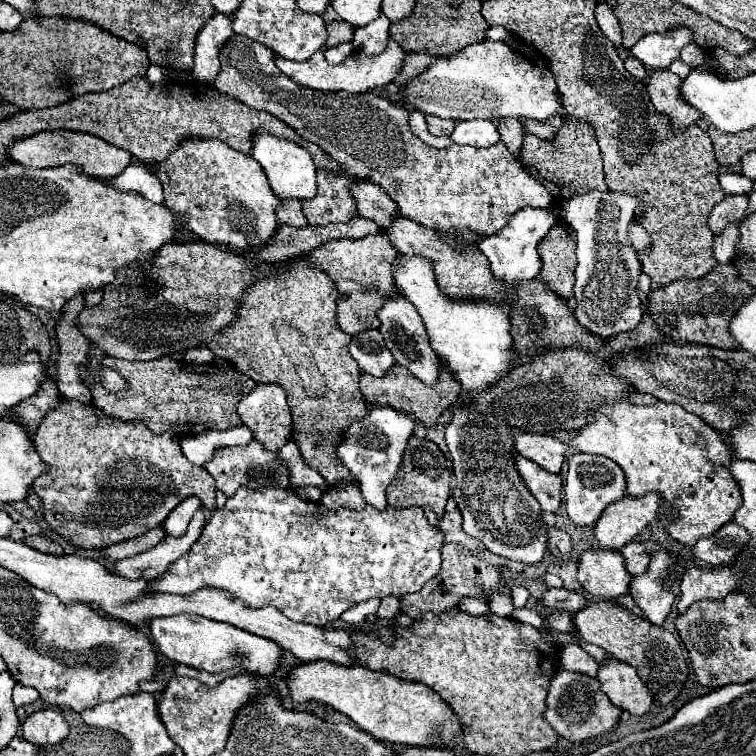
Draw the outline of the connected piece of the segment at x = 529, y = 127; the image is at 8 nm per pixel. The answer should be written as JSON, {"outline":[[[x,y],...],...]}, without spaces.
{"outline":[[[552,115],[550,121],[544,121],[544,123],[534,121],[534,119],[526,119],[524,129],[526,129],[526,133],[532,133],[532,135],[536,135],[536,137],[552,139],[552,137],[558,133],[558,129],[562,127],[562,123],[564,123],[562,115]]]}

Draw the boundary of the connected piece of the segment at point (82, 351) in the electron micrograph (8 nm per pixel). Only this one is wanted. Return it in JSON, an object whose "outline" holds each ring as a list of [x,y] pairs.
{"outline":[[[84,295],[72,297],[62,307],[62,319],[56,325],[56,341],[58,341],[56,383],[62,399],[74,399],[88,405],[92,401],[92,395],[80,377],[80,367],[88,361],[90,341],[74,325],[74,319],[82,309],[84,309]]]}

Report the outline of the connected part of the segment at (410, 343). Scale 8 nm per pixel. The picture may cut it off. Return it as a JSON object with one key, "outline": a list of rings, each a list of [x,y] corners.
{"outline":[[[400,295],[400,297],[388,299],[384,303],[384,307],[378,311],[378,319],[382,323],[380,325],[380,333],[384,337],[384,343],[390,349],[390,353],[394,355],[396,363],[406,367],[422,383],[434,385],[436,379],[438,379],[438,371],[440,371],[440,359],[434,355],[434,351],[432,351],[432,347],[428,343],[428,335],[426,335],[424,323],[422,323],[416,307],[408,299],[404,299]]]}

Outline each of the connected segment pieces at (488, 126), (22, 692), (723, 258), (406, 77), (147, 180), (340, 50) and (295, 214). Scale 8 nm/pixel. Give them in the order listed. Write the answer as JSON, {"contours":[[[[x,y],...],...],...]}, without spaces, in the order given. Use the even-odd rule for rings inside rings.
{"contours":[[[[460,121],[450,135],[452,143],[456,145],[472,145],[472,147],[492,147],[500,141],[498,129],[492,121]]],[[[16,685],[14,687],[14,693],[12,693],[12,701],[14,701],[14,707],[22,707],[22,705],[30,705],[38,699],[38,691],[36,689],[30,689],[30,687],[24,687],[24,685]]],[[[738,223],[728,225],[726,231],[722,231],[720,235],[714,237],[713,255],[720,263],[728,263],[734,257],[734,247],[738,243]]],[[[408,53],[406,55],[406,61],[404,61],[404,69],[400,71],[400,75],[396,77],[396,85],[400,85],[400,87],[404,87],[406,85],[406,81],[410,81],[412,77],[418,77],[420,73],[424,73],[424,69],[428,69],[428,65],[432,65],[432,61],[434,61],[436,57],[432,57],[432,55],[422,55],[422,53]]],[[[128,165],[124,169],[124,173],[118,173],[118,177],[108,177],[102,181],[118,191],[138,193],[156,205],[162,203],[162,199],[164,199],[160,181],[156,179],[154,173],[150,173],[148,169],[142,169],[142,165]]],[[[340,43],[336,47],[330,47],[330,49],[324,49],[324,55],[326,55],[326,61],[332,63],[332,65],[338,65],[342,63],[350,53],[352,53],[352,43]]],[[[280,201],[276,209],[276,217],[278,217],[278,223],[284,223],[284,225],[292,225],[292,227],[308,225],[302,213],[300,201]]]]}

